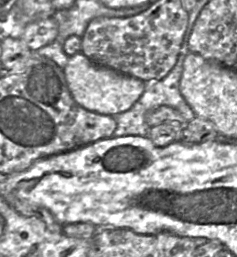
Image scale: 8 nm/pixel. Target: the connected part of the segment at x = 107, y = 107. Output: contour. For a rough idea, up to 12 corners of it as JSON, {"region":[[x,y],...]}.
{"region":[[81,52],[63,71],[76,103],[99,114],[129,110],[146,81]]}

